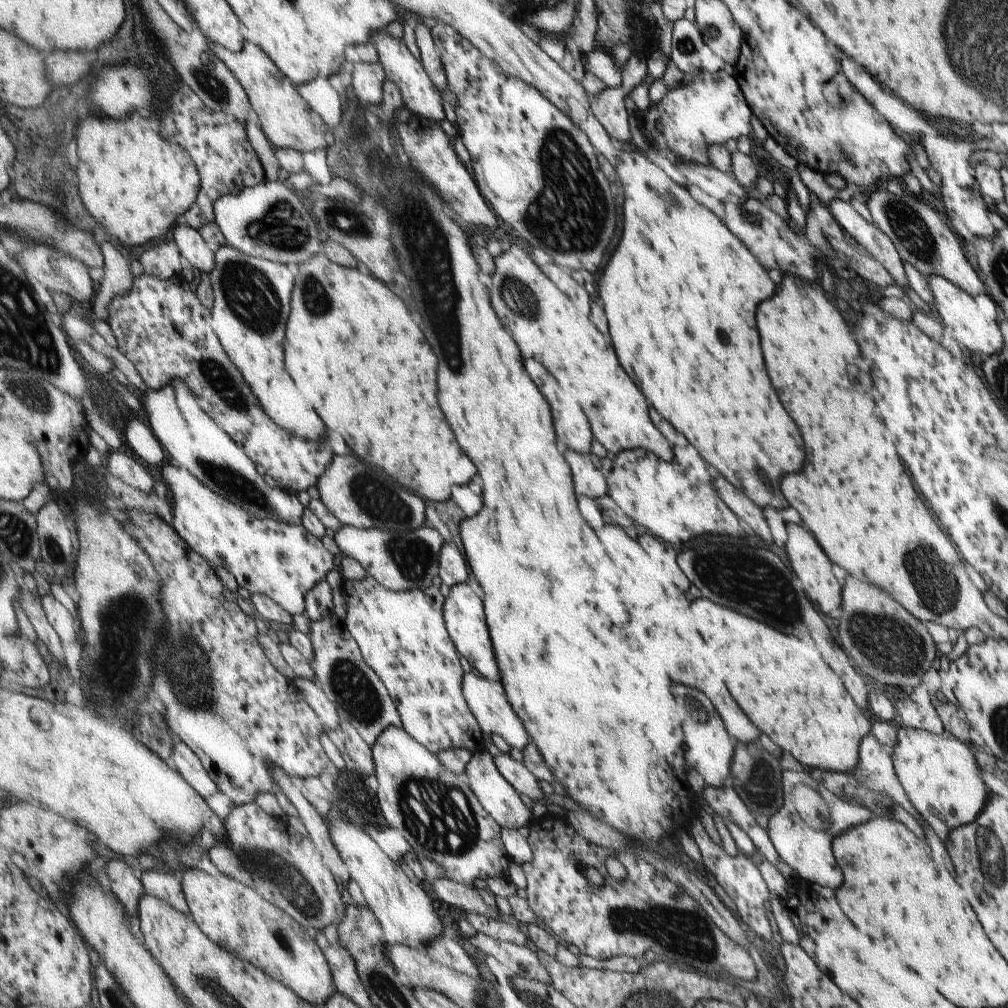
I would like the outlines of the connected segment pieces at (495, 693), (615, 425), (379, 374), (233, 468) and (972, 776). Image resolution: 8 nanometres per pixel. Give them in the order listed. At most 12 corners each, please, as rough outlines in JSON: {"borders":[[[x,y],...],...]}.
{"borders":[[[475,671],[462,689],[482,732],[513,747],[527,727],[499,685]],[[517,244],[493,306],[607,453],[673,461],[609,340]],[[299,265],[286,365],[327,428],[423,498],[479,472],[407,304]],[[185,381],[140,401],[172,460],[262,519],[303,525]],[[902,727],[892,767],[941,842],[986,788],[955,737]]]}

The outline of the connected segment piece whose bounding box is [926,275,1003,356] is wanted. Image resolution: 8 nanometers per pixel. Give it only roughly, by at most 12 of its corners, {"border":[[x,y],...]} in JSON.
{"border":[[942,276],[926,279],[944,328],[961,347],[999,353],[997,304]]}

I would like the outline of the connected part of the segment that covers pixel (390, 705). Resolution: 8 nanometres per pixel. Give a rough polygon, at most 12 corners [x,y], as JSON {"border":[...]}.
{"border":[[306,618],[315,681],[373,747],[402,726],[343,619]]}

